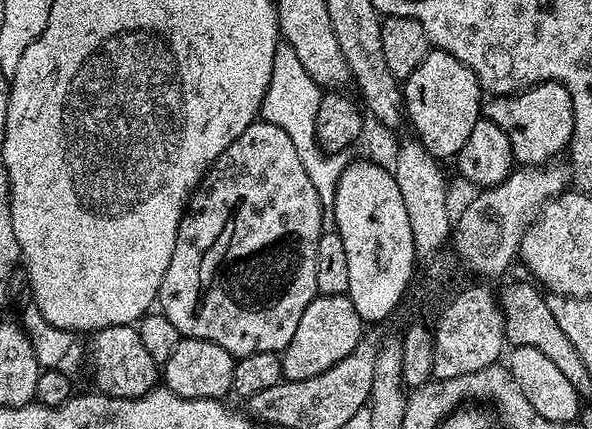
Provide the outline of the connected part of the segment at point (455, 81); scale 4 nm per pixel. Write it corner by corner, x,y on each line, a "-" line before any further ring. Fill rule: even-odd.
431,50
412,70
412,74
404,82
404,112
408,124
414,127
413,135
439,161
457,157
458,151
468,142
468,134
472,134
472,126
484,112
484,93
478,84
476,74
464,66
452,54

